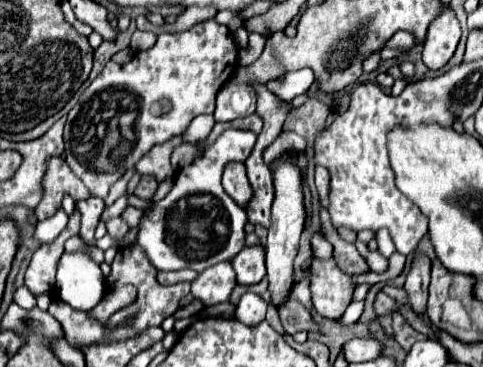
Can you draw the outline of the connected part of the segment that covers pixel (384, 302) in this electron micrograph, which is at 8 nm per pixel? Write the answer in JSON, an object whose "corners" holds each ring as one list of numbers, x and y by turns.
{"corners":[[377,292,375,302,373,302,373,308,375,308,377,316,381,316,381,314,385,314,385,312,395,310,395,300,393,300,393,298,389,298,385,292]]}

